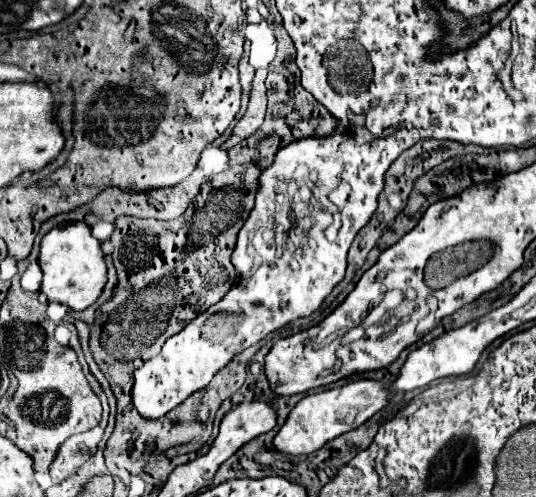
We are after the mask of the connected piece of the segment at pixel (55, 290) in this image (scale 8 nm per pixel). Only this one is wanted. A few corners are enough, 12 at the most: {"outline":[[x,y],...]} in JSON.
{"outline":[[83,222],[41,240],[41,292],[71,310],[107,284],[101,242]]}

